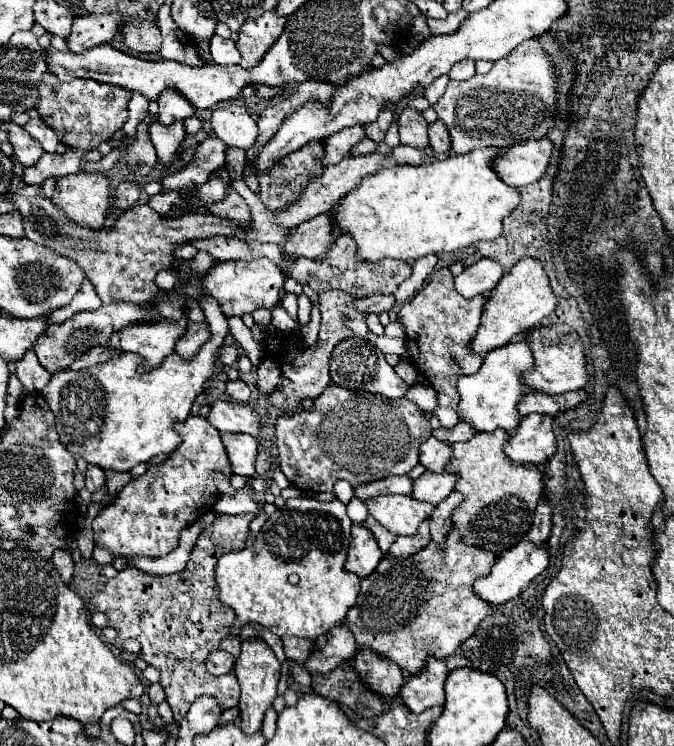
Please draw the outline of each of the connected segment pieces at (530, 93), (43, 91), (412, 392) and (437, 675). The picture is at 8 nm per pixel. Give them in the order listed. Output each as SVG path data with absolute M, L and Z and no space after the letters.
M537 40L521 42L509 56L493 62L487 74L475 74L463 82L449 82L445 94L433 106L439 120L447 126L451 136L451 150L455 154L467 154L475 148L503 148L519 144L531 138L543 138L547 130L555 124L555 102L557 102L557 78L551 60L541 52Z
M43 74L37 84L39 100L35 110L43 122L53 128L57 138L75 150L95 150L101 142L109 140L127 122L127 102L131 94L127 90L113 90L115 86L103 86L95 80L77 78L75 82L61 84L53 74Z
M415 384L407 390L405 398L415 402L423 412L433 412L433 408L435 408L435 390L431 386L425 388L421 384Z
M427 658L427 666L423 674L409 676L405 686L401 688L401 698L409 712L419 714L431 706L443 706L445 702L445 678L449 670L445 666L445 660Z

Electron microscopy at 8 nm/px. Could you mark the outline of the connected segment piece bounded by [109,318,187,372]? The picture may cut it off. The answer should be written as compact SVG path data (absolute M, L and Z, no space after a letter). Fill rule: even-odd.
M183 318L183 322L155 322L155 326L129 326L127 330L113 334L109 348L139 354L145 360L139 366L139 372L151 370L175 350L175 342L185 326L187 318Z

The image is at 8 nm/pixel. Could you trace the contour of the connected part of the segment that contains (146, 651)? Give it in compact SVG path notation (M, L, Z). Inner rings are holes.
M219 514L209 526L205 526L203 534L199 534L191 558L181 572L151 576L129 566L115 578L107 580L105 588L95 594L87 606L89 612L103 612L107 616L109 628L117 630L113 646L119 650L127 638L139 640L141 652L137 658L143 658L149 666L159 670L159 684L165 690L165 700L169 702L177 722L183 720L189 706L199 696L215 698L223 710L233 708L239 702L237 676L233 672L223 676L209 674L205 658L209 652L219 650L219 642L231 634L235 620L235 614L219 602L215 564L219 556L245 548L253 518L255 514Z

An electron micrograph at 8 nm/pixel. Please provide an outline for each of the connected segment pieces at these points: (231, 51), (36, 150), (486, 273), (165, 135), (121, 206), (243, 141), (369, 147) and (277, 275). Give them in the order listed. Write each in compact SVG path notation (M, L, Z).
M213 36L211 38L211 60L215 64L229 66L229 64L237 64L241 60L241 54L239 54L239 50L237 50L233 40Z
M5 120L1 128L9 134L9 144L15 150L15 158L23 166L31 166L31 162L37 162L37 158L43 154L43 148L39 146L39 140L31 138L21 126L17 126L13 120Z
M481 258L473 266L465 268L455 278L455 290L467 300L473 296L479 296L479 294L489 294L497 286L497 282L503 274L505 272L499 266L499 262Z
M159 122L151 124L151 142L157 150L159 162L165 166L169 166L179 156L183 138L185 138L183 122L177 122L175 126L159 126Z
M123 182L123 184L119 184L117 190L113 192L115 202L113 202L113 216L111 218L113 220L119 218L121 212L129 210L139 200L139 196L141 196L141 188L135 182Z
M243 104L217 108L211 116L211 128L227 146L237 146L241 150L251 148L257 140L257 122Z
M365 138L363 142L359 142L359 144L355 144L353 146L353 150L349 152L349 156L361 156L361 154L371 154L371 152L375 152L375 148L377 148L377 144L373 142L373 140L369 140L369 138Z
M259 258L251 262L219 262L207 274L203 274L199 284L187 280L185 294L189 298L195 298L197 302L203 296L213 296L227 318L229 316L241 318L243 314L253 314L259 308L269 308L269 310L275 308L283 292L283 282L285 282L283 272L279 270L277 264L273 264L267 258Z

